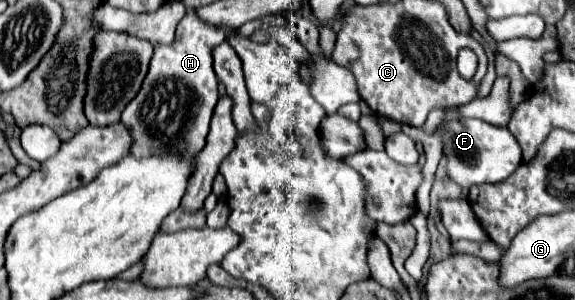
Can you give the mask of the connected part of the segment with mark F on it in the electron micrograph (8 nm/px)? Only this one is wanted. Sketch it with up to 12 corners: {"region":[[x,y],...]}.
{"region":[[442,123],[448,179],[468,191],[498,183],[522,161],[506,127]]}

